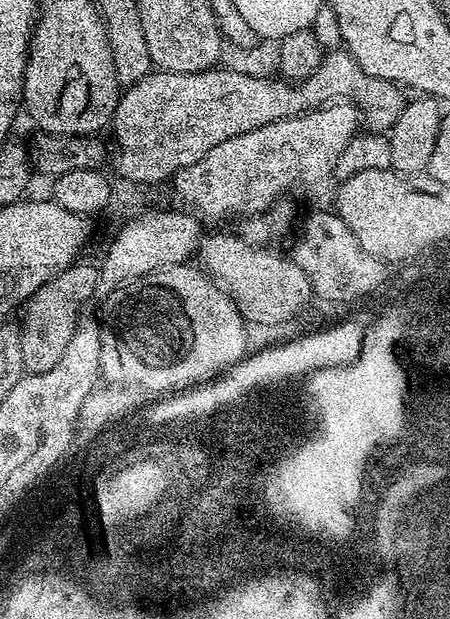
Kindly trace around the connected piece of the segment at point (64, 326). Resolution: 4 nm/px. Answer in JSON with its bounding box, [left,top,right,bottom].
[18,262,100,375]

